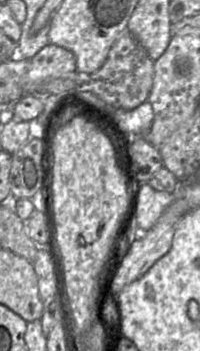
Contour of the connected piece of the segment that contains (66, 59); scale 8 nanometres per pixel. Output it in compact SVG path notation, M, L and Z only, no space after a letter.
M50 43L29 60L27 77L31 82L45 82L76 71L75 55L66 48Z

